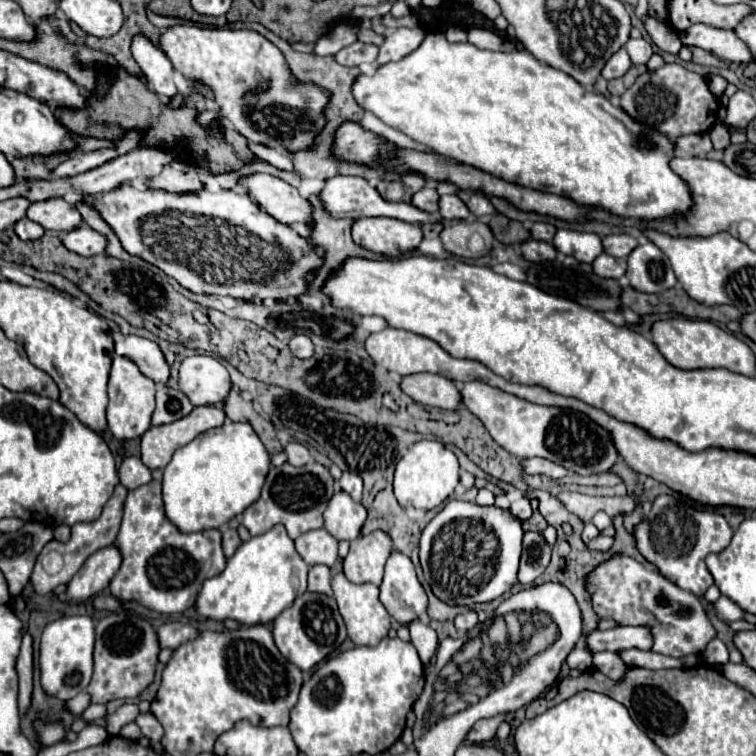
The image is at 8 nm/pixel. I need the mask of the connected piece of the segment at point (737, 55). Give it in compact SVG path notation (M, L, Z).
M697 23L697 25L689 27L687 31L683 31L679 35L679 39L683 45L707 49L723 61L743 63L743 65L751 61L749 47L733 31L725 31L725 29Z

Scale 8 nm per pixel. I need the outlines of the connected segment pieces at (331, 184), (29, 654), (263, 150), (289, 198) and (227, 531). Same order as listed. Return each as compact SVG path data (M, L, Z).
M335 175L335 177L327 179L323 191L319 193L319 199L321 199L325 211L331 217L353 217L353 219L361 219L361 217L393 217L393 219L401 219L401 221L407 221L407 223L419 223L419 225L421 223L435 223L435 221L441 219L439 213L431 215L431 213L419 211L415 205L409 205L409 203L391 203L391 201L385 201L377 193L377 189L373 189L361 177Z
M29 633L23 637L21 653L17 657L17 675L19 675L19 711L21 715L27 711L31 703L31 691L33 691L33 639Z
M247 143L249 151L255 153L259 159L275 165L277 169L285 169L285 171L293 171L293 165L291 165L291 159L285 155L285 153L279 153L267 145L259 145L259 143Z
M251 173L239 177L237 185L247 189L247 195L265 209L279 223L309 223L311 205L303 199L295 187L267 173Z
M227 525L221 527L221 535L223 535L223 551L225 551L225 557L231 557L235 553L235 549L241 545L241 537L239 537L237 529L231 529Z

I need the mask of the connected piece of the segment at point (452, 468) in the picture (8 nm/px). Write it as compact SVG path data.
M431 439L413 443L395 469L395 497L401 507L415 507L421 511L435 509L455 491L457 483L459 483L457 457L443 443Z

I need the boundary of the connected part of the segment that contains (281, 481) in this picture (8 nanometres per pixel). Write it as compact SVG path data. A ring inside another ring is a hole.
M285 463L281 467L271 467L261 497L243 513L243 525L249 529L251 535L261 535L277 523L283 523L291 539L297 539L311 529L321 529L323 513L329 499L333 497L333 483L335 481L329 475L329 469L321 463L307 463L303 467L293 467Z

